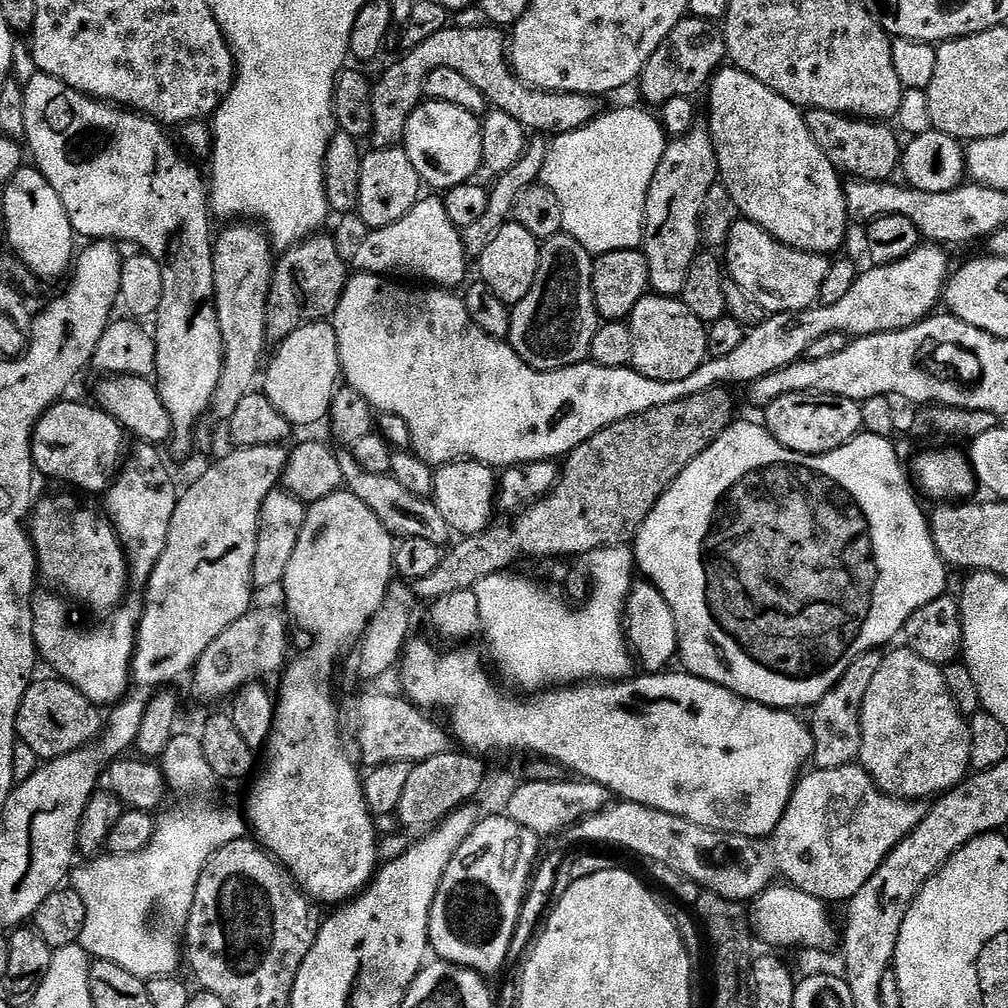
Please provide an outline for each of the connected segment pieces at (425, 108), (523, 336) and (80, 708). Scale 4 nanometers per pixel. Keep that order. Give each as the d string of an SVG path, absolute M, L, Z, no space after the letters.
M425 99L423 102L417 103L408 116L407 124L403 125L402 147L408 153L410 162L414 162L414 170L418 170L421 181L427 187L429 184L432 188L447 190L459 184L469 183L475 177L472 175L478 170L481 171L484 160L480 131L481 121L478 119L477 113L462 110L462 106L450 106L450 102Z
M563 230L541 243L534 286L530 286L530 294L526 294L526 298L522 298L511 309L512 321L507 343L511 344L522 362L540 372L553 372L571 364L583 364L589 359L592 339L598 327L595 295L592 293L593 259L591 252Z
M59 678L33 679L20 703L16 715L16 735L41 761L47 762L70 754L92 743L102 732L101 709L92 704L73 684Z

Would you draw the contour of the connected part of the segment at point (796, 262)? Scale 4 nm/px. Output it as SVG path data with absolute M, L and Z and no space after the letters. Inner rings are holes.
M747 218L737 219L730 230L727 252L727 275L756 299L765 313L801 314L819 301L822 282L826 280L830 263L827 255L789 248Z

